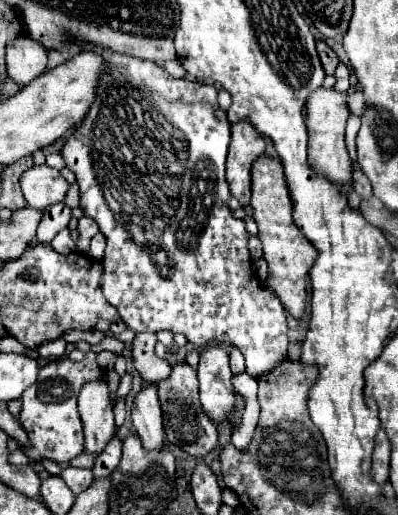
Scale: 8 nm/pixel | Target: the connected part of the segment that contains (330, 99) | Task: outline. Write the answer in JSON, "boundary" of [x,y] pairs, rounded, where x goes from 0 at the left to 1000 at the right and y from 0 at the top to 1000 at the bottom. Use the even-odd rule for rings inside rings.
{"boundary":[[[794,173],[769,192],[769,247],[774,247],[774,313],[789,332],[819,340],[834,355],[859,359],[864,371],[884,367],[884,320],[864,282],[864,247],[879,216],[869,204],[869,181],[839,173]]]}

